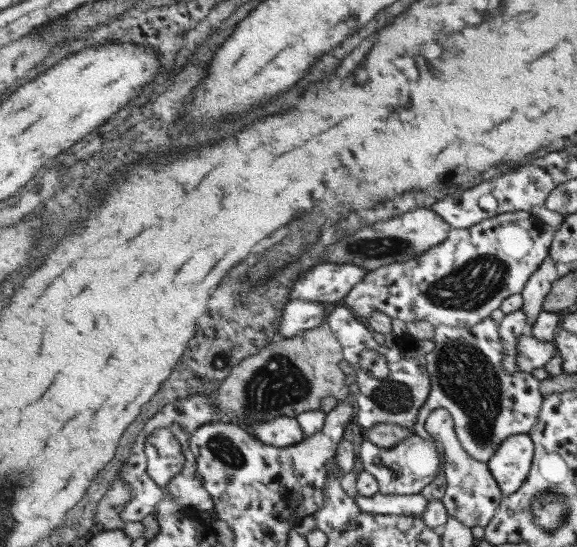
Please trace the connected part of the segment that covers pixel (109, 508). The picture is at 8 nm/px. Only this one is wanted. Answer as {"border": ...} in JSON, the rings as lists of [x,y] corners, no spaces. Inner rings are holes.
{"border":[[[117,479],[96,505],[94,523],[104,525],[104,530],[122,530],[126,521],[122,512],[128,502],[132,502],[132,485],[124,479]]]}

